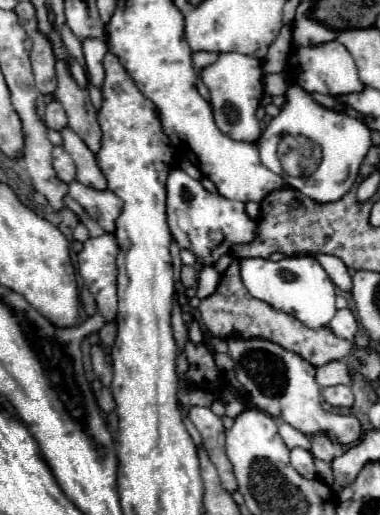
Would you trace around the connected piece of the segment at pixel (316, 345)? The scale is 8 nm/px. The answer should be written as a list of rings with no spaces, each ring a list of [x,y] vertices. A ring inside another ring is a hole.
[[[233,259],[229,269],[225,271],[225,277],[221,279],[217,291],[213,295],[209,295],[207,299],[203,299],[201,305],[199,305],[199,313],[201,313],[203,325],[215,337],[225,339],[231,333],[233,335],[239,333],[241,337],[263,337],[263,339],[269,339],[269,341],[285,347],[287,351],[293,351],[293,353],[301,355],[303,359],[307,359],[315,367],[325,365],[325,363],[329,363],[333,359],[341,361],[341,359],[345,359],[351,353],[353,343],[345,341],[345,339],[339,339],[337,335],[331,333],[331,329],[327,329],[327,327],[307,329],[295,317],[291,317],[287,313],[281,313],[281,311],[275,311],[273,307],[265,305],[263,301],[251,297],[249,291],[245,289],[245,285],[243,285],[243,281],[241,281],[239,269],[241,269],[239,259]]]

